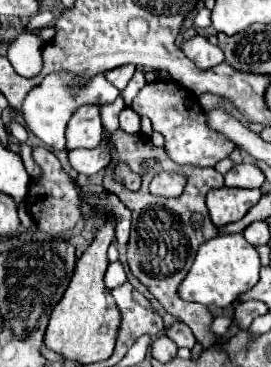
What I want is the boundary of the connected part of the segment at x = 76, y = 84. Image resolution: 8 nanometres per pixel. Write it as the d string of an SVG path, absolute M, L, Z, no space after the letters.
M54 73L54 75L48 75L36 89L32 89L28 93L28 97L24 99L24 105L22 105L22 115L24 115L30 131L44 145L62 151L62 149L66 149L64 131L66 131L66 125L68 125L72 113L82 105L106 105L108 101L114 101L118 97L118 93L120 91L104 75L96 75L96 77L92 77L92 81L86 81L80 85L80 79L76 75Z

